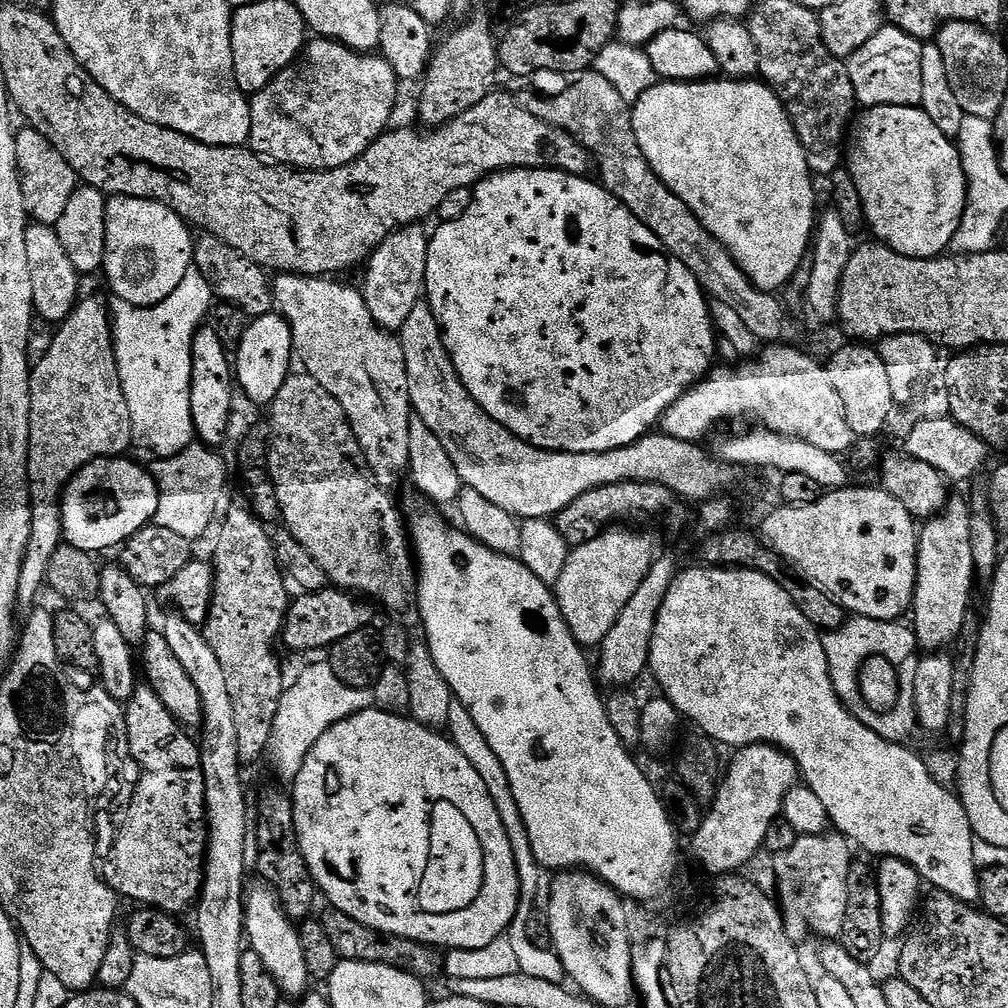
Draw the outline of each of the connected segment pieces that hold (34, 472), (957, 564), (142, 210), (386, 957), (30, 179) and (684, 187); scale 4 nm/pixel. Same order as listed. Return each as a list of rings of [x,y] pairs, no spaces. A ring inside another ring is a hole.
[[[85,295],[73,308],[72,313],[60,321],[55,329],[56,337],[48,344],[44,357],[38,359],[32,365],[32,377],[30,378],[30,494],[32,495],[32,525],[30,526],[30,538],[26,546],[26,558],[22,562],[22,574],[18,578],[18,598],[20,604],[32,606],[37,603],[36,595],[40,587],[45,587],[48,579],[48,567],[50,558],[54,558],[54,550],[58,550],[64,540],[64,527],[62,526],[62,514],[60,513],[60,498],[64,495],[64,487],[72,481],[76,473],[81,472],[90,461],[101,460],[103,456],[124,456],[128,447],[133,447],[132,423],[130,422],[130,406],[126,406],[126,394],[122,394],[122,382],[118,378],[118,362],[116,361],[116,346],[112,342],[112,317],[107,303],[103,304],[94,297]]]
[[[953,495],[948,505],[931,520],[923,521],[916,542],[916,593],[910,609],[910,627],[917,636],[919,647],[925,653],[936,654],[947,646],[955,645],[962,630],[962,622],[970,615],[972,604],[972,583],[977,583],[974,566],[974,550],[970,546],[970,522],[972,510],[967,499]]]
[[[112,196],[106,206],[106,250],[102,269],[102,276],[108,279],[108,284],[112,287],[111,295],[117,300],[130,302],[135,308],[152,308],[170,298],[170,294],[182,286],[182,278],[186,278],[194,266],[193,243],[193,229],[165,204],[133,196]]]
[[[329,907],[325,916],[319,917],[320,925],[326,930],[326,938],[330,938],[337,957],[340,960],[357,960],[371,964],[394,964],[403,972],[409,972],[425,982],[431,982],[444,970],[444,958],[441,949],[427,944],[419,944],[416,940],[402,938],[394,934],[386,934],[342,914],[336,908]]]
[[[27,126],[21,127],[16,132],[17,142],[17,168],[20,171],[20,185],[22,186],[22,198],[26,202],[26,210],[29,217],[37,224],[54,226],[58,218],[66,210],[70,202],[70,194],[78,187],[76,171],[58,154],[46,137],[38,134],[38,130]]]
[[[709,78],[699,82],[658,82],[650,90],[646,90],[646,94],[642,94],[642,98],[638,98],[636,104],[631,105],[631,110],[638,146],[642,146],[642,154],[646,154],[646,162],[650,162],[654,174],[658,174],[658,178],[662,178],[664,185],[678,199],[686,202],[686,206],[690,206],[698,222],[702,222],[702,226],[710,230],[710,234],[714,234],[714,238],[718,238],[722,246],[726,246],[734,262],[738,262],[738,266],[746,274],[746,278],[750,278],[753,286],[763,292],[779,293],[781,291],[779,288],[786,287],[795,278],[800,263],[803,260],[805,263],[809,255],[810,245],[814,240],[814,229],[818,224],[818,211],[816,212],[816,188],[812,185],[814,177],[808,168],[804,147],[794,130],[788,111],[784,109],[774,90],[756,78],[751,80]]]

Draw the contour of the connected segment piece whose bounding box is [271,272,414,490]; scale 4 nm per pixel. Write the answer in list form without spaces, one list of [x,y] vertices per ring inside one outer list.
[[[285,272],[283,274],[277,275],[275,279],[271,281],[272,285],[272,299],[274,301],[275,307],[278,309],[279,315],[283,316],[285,320],[288,321],[288,325],[290,326],[290,330],[292,331],[292,346],[295,352],[295,355],[298,357],[299,363],[300,360],[302,363],[304,363],[303,371],[307,373],[309,376],[313,376],[314,379],[316,379],[321,386],[323,386],[324,389],[328,393],[331,394],[334,399],[338,402],[338,406],[342,406],[342,410],[346,414],[346,418],[350,422],[350,426],[354,430],[354,434],[358,438],[358,442],[362,446],[362,450],[364,451],[364,457],[366,458],[366,462],[368,463],[368,469],[371,470],[371,472],[374,474],[374,478],[378,483],[380,483],[381,486],[384,487],[386,490],[392,490],[392,487],[395,486],[396,483],[399,482],[400,479],[405,479],[406,473],[408,472],[408,459],[410,458],[410,422],[412,419],[414,419],[414,413],[412,410],[412,403],[410,402],[410,390],[408,389],[408,379],[406,378],[406,354],[402,354],[402,346],[400,345],[400,338],[399,335],[393,334],[388,331],[387,328],[379,328],[377,324],[374,322],[374,318],[370,314],[370,310],[366,306],[366,302],[364,301],[364,293],[361,291],[359,287],[356,288],[347,288],[344,284],[339,284],[339,279],[336,278],[325,278],[322,276],[295,276],[292,272]]]

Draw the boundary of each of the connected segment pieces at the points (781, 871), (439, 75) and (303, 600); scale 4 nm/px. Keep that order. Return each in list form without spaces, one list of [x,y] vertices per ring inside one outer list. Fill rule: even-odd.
[[[829,830],[827,832],[820,832],[816,836],[797,835],[794,846],[790,846],[790,850],[775,853],[773,860],[776,861],[772,864],[772,872],[776,875],[776,888],[780,891],[780,896],[778,895],[778,907],[784,913],[784,924],[788,927],[789,933],[797,934],[796,932],[804,932],[807,928],[812,932],[817,932],[820,936],[824,936],[820,938],[836,938],[843,933],[844,919],[846,918],[846,898],[848,897],[848,875],[854,863],[854,857],[852,857],[851,851],[853,852],[853,849],[850,847],[849,841],[845,840],[839,832]]]
[[[472,16],[453,36],[439,41],[438,47],[428,61],[428,70],[422,77],[420,88],[421,125],[429,129],[442,128],[458,114],[466,114],[482,98],[486,98],[497,87],[496,72],[501,71],[498,40],[492,37],[492,28],[484,16]]]
[[[329,586],[320,592],[309,592],[297,597],[297,600],[295,597],[291,601],[282,633],[282,641],[292,652],[312,652],[315,648],[328,650],[332,645],[342,642],[342,638],[350,638],[350,634],[373,627],[372,619],[377,609],[367,599],[351,592],[341,592],[339,588]]]

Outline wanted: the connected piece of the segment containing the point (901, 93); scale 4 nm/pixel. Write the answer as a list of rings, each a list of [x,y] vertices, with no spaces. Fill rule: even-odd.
[[[885,26],[862,50],[855,52],[846,62],[850,82],[854,82],[854,94],[857,105],[865,109],[877,108],[878,106],[910,106],[915,108],[922,102],[922,50],[924,44],[915,40],[910,34],[891,26]]]

